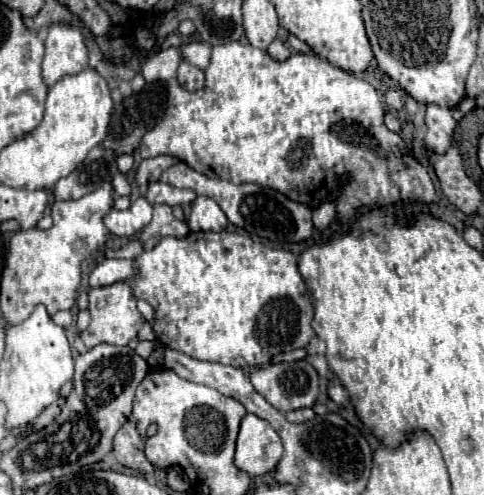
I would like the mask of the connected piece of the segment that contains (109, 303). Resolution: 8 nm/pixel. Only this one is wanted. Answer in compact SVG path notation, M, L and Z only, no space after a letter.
M109 285L109 287L99 287L99 289L89 289L89 313L91 313L91 323L85 331L79 333L79 337L83 339L85 347L91 349L99 343L109 343L109 345L127 345L137 331L143 325L143 315L137 311L137 299L131 293L131 287L117 287L117 285Z

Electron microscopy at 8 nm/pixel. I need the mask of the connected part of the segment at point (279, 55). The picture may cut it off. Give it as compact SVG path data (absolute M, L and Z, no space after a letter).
M275 39L275 41L269 45L267 51L269 51L269 55L271 55L273 59L279 59L279 61L285 59L285 57L289 57L289 53L291 53L291 51L287 49L287 45L285 45L281 39Z

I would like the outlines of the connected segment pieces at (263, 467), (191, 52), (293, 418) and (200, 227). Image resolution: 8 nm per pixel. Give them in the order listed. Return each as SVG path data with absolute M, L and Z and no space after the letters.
M249 413L241 421L235 465L251 477L263 477L277 467L281 455L283 443L277 431L265 419Z
M193 41L193 43L187 43L181 47L181 57L185 61L189 61L191 65L199 67L199 69L205 69L209 65L209 57L211 57L211 45L209 43L199 43L199 41Z
M297 409L297 411L289 411L285 415L285 419L289 419L291 423L305 423L305 421L309 421L313 417L315 417L315 413L311 409Z
M199 195L193 201L193 209L191 209L187 225L191 231L223 231L227 229L229 221L223 209L211 197Z

